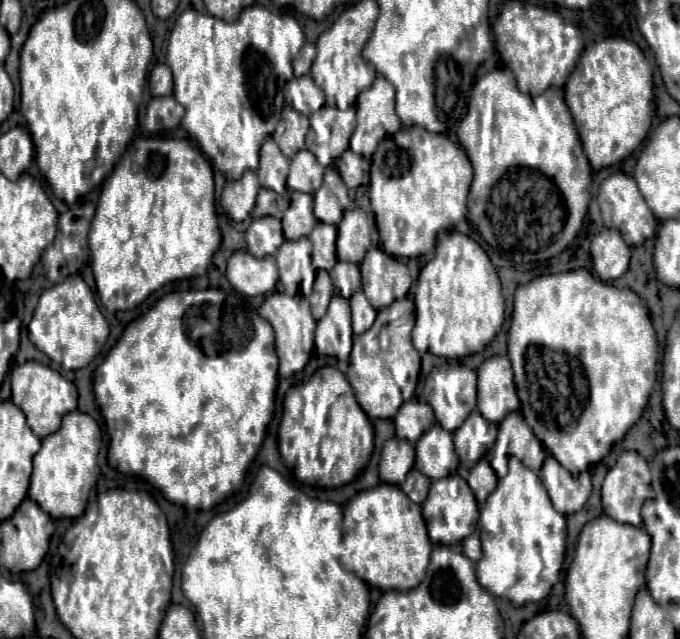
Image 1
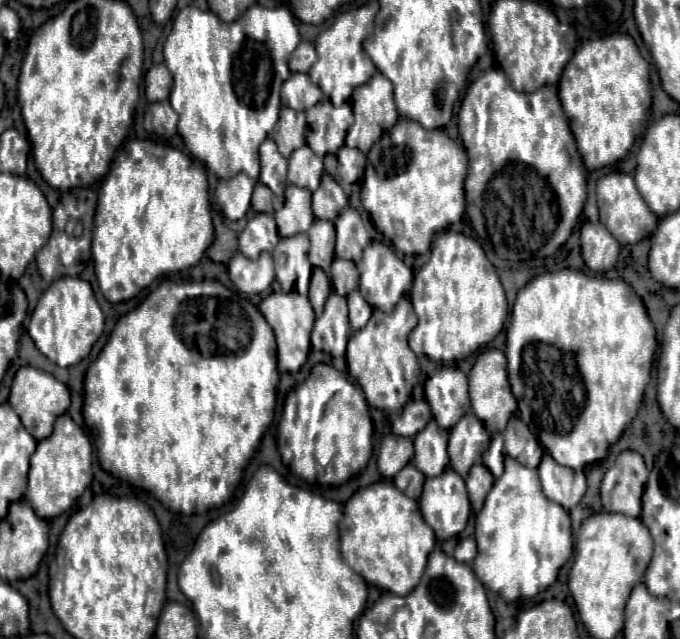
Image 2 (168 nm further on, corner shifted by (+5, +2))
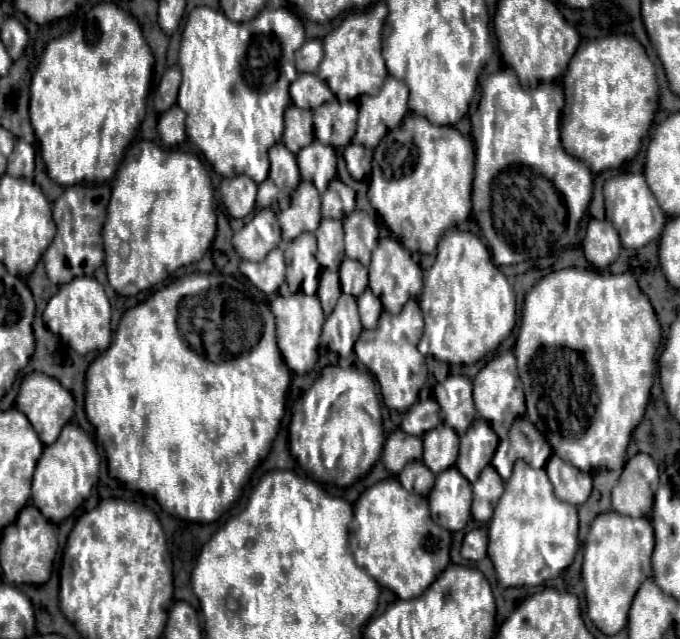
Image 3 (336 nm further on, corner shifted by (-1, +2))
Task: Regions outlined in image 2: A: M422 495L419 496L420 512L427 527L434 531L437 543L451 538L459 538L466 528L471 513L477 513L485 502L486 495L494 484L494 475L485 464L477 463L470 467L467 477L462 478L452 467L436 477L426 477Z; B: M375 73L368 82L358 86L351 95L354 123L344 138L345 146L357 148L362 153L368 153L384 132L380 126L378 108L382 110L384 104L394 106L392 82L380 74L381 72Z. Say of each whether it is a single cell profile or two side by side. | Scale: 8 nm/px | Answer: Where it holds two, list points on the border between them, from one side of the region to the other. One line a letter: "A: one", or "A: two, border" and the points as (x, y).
A: two, border (465, 478), (465, 491), (472, 511)
B: one

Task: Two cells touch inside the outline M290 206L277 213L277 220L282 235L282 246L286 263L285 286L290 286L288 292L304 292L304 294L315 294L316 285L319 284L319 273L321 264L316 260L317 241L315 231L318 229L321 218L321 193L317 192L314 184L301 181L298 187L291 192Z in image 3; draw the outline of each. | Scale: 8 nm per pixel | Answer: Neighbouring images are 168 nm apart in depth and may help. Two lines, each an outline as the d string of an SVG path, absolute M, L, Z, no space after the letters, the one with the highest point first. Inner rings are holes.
M301 181L291 192L290 206L277 213L280 225L282 243L287 244L300 234L315 233L321 218L321 193L314 184Z
M302 233L284 244L282 249L287 269L285 286L290 286L288 292L317 295L316 285L319 284L322 267L315 256L317 251L315 233Z

